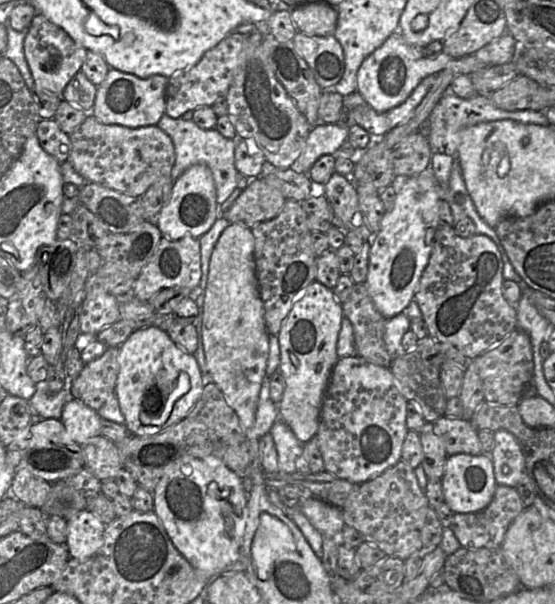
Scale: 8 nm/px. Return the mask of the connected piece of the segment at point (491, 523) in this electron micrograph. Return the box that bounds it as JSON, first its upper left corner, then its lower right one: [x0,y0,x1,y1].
[450,485,524,548]

